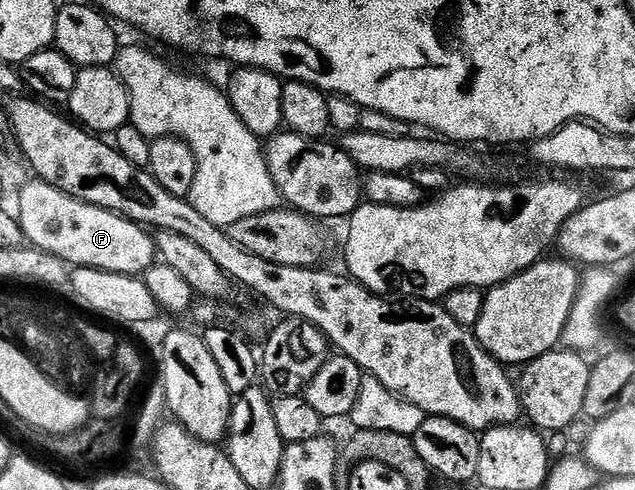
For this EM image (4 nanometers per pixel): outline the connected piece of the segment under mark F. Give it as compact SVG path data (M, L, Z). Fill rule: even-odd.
M38 180L23 182L19 191L17 219L24 239L34 249L57 256L75 268L88 266L114 274L143 276L156 265L155 239L136 222L105 208L85 204Z

